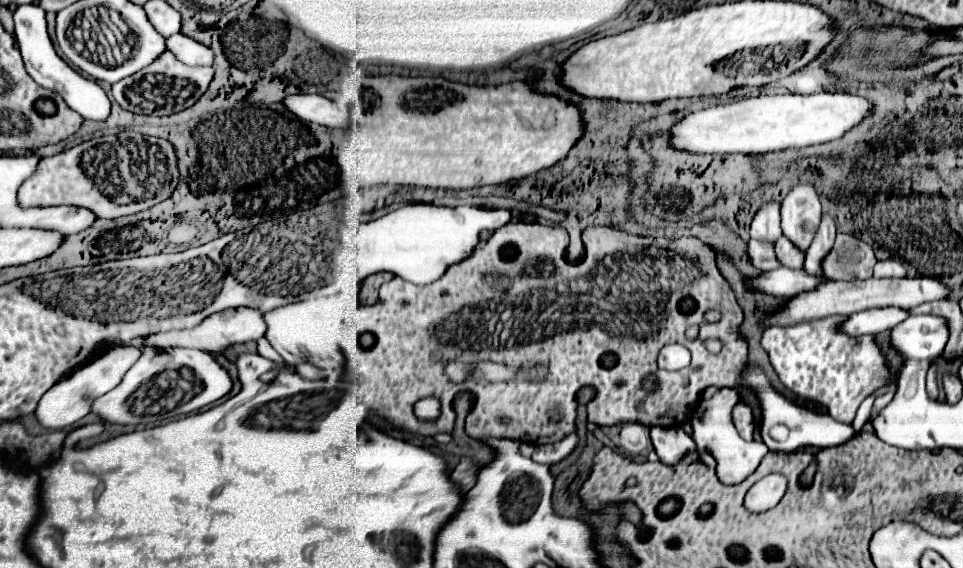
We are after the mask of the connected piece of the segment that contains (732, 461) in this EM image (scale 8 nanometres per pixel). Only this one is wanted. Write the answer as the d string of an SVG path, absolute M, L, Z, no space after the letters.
M724 387L724 389L718 389L714 393L714 397L702 401L696 409L696 413L692 415L690 423L692 423L692 439L696 441L696 447L698 451L708 451L718 467L716 467L716 473L718 473L718 479L722 483L740 483L744 481L744 477L748 477L762 461L764 453L768 453L766 445L762 441L744 441L738 431L734 429L734 421L732 421L732 409L736 407L736 403L740 401L740 395L736 389L730 389L730 387Z

